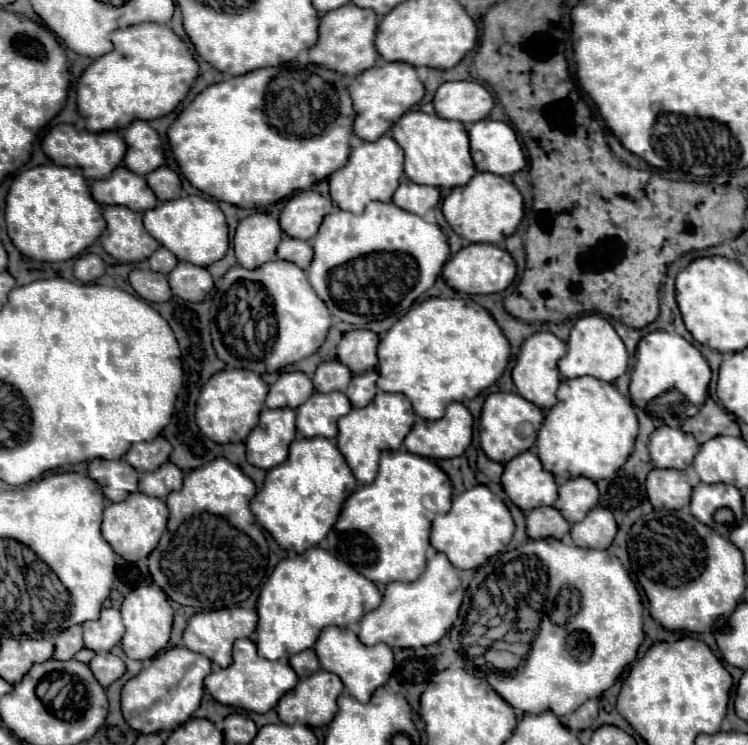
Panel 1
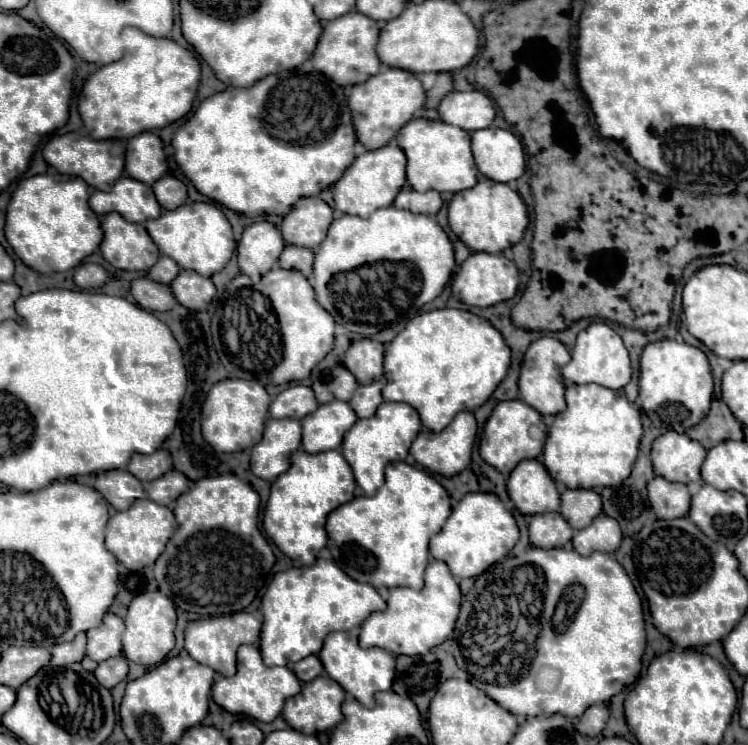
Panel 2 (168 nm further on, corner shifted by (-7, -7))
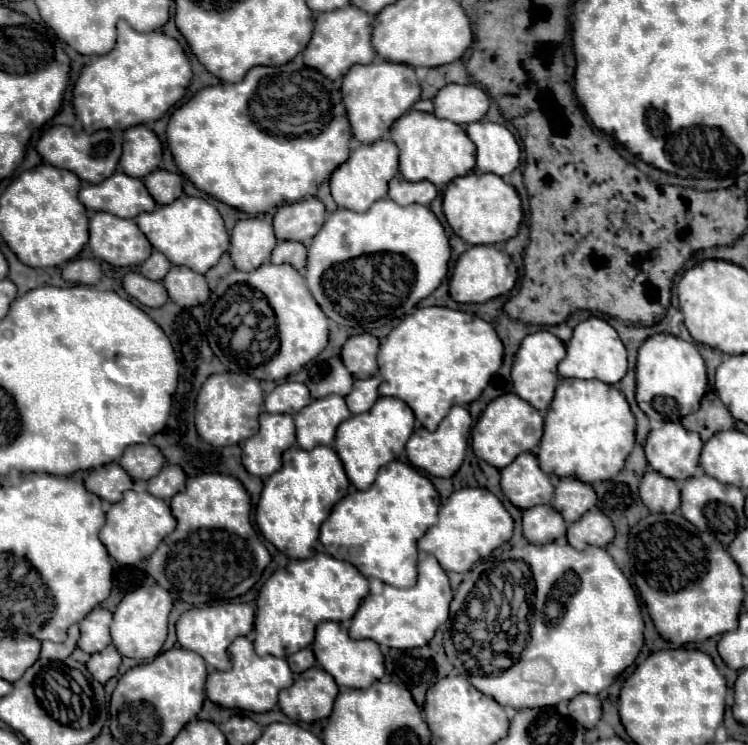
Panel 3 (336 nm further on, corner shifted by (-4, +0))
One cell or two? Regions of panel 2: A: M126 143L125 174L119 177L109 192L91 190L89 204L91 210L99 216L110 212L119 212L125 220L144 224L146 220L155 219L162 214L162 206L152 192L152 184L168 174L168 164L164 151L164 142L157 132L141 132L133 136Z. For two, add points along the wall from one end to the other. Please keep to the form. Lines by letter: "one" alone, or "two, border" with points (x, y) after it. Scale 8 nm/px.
A: two, border (125, 174), (138, 179), (151, 185)

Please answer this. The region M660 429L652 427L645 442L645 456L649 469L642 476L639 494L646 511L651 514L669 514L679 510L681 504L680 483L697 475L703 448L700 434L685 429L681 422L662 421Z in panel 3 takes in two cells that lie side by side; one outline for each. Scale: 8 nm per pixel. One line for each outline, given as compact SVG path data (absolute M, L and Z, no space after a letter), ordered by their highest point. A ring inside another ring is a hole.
M669 420L662 421L664 425L660 429L652 427L645 442L645 456L648 460L649 469L673 479L677 483L697 475L699 471L699 459L703 448L700 434L685 429L681 422L673 423Z
M651 469L641 478L639 494L648 513L669 514L679 510L680 492L680 483Z

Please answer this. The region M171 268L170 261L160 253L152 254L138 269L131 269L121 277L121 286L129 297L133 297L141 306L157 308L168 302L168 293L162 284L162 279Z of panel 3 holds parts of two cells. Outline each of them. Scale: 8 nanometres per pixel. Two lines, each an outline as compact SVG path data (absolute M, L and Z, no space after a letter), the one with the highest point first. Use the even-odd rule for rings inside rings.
M152 251L152 254L144 263L138 267L139 273L143 273L144 277L154 281L161 281L167 275L168 270L171 268L170 261L160 253L160 251Z
M131 269L121 277L121 286L129 297L133 297L141 306L157 308L168 302L168 293L161 281L144 277L138 269Z

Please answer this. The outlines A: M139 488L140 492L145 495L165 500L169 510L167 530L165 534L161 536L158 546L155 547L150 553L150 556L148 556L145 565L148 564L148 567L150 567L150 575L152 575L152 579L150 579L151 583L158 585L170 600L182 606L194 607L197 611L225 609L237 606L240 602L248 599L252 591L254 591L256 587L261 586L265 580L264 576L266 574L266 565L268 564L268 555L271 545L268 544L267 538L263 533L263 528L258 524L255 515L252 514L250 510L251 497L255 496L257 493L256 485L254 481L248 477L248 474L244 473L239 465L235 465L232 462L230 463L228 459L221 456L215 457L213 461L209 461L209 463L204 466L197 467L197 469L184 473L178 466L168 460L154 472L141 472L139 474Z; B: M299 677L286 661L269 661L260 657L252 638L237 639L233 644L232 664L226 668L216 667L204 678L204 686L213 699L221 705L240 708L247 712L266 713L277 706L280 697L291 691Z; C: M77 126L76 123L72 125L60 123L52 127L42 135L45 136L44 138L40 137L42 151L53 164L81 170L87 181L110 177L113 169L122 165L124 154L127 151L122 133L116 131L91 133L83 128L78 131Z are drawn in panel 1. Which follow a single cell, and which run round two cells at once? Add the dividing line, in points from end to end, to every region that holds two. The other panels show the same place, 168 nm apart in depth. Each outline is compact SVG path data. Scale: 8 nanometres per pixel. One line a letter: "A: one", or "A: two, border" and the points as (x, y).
A: two, border (184, 473), (180, 487), (172, 490), (165, 500)
B: one
C: one

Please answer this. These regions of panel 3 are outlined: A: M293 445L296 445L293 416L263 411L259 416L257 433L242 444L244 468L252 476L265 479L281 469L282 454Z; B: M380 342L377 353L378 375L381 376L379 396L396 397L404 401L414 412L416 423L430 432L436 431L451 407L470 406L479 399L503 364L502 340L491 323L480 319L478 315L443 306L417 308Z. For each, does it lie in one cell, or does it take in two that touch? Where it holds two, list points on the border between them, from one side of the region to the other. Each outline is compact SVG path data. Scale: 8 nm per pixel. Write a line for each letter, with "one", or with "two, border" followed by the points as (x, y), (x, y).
A: one
B: one

